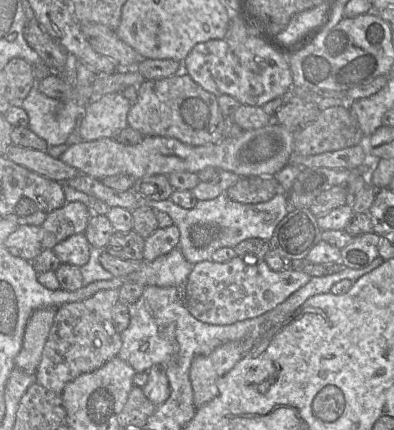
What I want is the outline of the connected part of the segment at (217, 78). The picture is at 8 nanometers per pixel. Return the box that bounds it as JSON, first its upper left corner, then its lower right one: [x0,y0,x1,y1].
[184,13,293,107]

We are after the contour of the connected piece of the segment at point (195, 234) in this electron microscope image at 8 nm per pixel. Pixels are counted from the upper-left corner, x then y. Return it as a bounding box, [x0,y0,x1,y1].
[141,191,289,265]

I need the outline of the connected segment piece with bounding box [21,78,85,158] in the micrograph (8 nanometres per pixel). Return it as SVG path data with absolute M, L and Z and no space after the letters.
M34 78L34 85L21 102L21 107L29 117L28 127L47 142L47 153L53 158L60 158L68 148L66 142L78 118L83 117L85 107L79 107L72 100L46 96L40 92L39 82Z

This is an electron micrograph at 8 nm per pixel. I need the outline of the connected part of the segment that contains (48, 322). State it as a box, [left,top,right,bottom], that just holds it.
[14,308,57,373]

